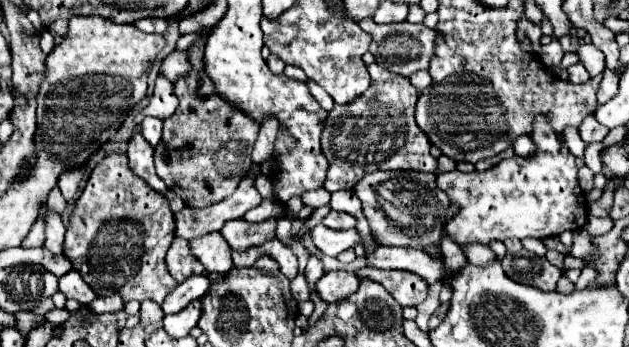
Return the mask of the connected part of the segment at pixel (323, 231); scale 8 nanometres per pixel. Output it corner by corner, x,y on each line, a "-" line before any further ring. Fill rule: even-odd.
319,224
311,234
313,234
315,246
327,256
339,256
341,252
355,248
357,244
363,244
363,236
357,232
357,228
331,230
325,224

